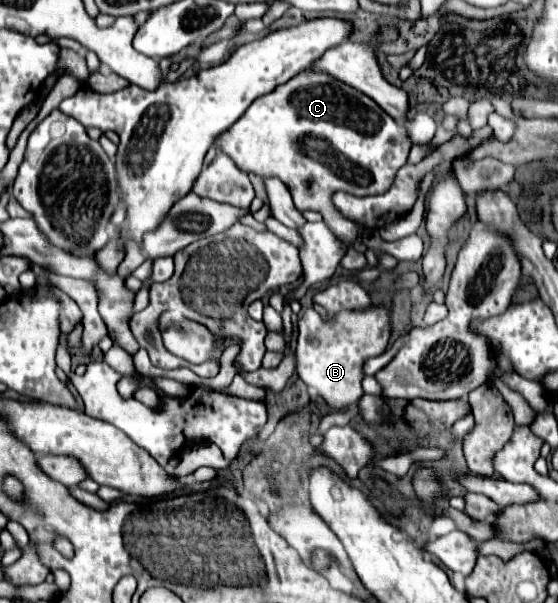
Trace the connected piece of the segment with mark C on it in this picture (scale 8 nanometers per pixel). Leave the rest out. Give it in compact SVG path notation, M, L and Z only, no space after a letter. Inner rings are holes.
M305 70L287 84L277 86L277 90L257 98L235 126L221 134L219 148L229 154L243 172L255 172L263 178L279 178L289 188L297 210L317 210L323 214L323 220L327 220L335 218L331 194L337 190L353 196L381 194L389 190L395 172L407 162L411 142L405 130L385 114L377 102L327 74Z

